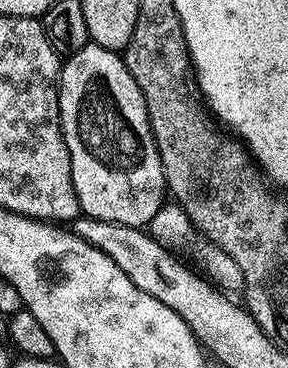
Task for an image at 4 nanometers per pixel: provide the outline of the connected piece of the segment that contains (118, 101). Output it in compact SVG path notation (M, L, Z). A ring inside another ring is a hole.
M93 44L80 48L80 52L69 55L69 57L61 63L60 73L58 75L58 111L60 112L60 120L62 121L62 139L65 140L66 147L70 153L72 184L76 188L79 211L81 211L85 217L95 218L96 220L108 220L116 224L136 226L139 228L149 227L152 216L156 216L156 212L167 201L168 191L158 145L154 139L153 132L150 131L150 117L146 111L144 96L140 92L136 80L132 80L132 72L128 72L125 57L117 50L100 48Z

